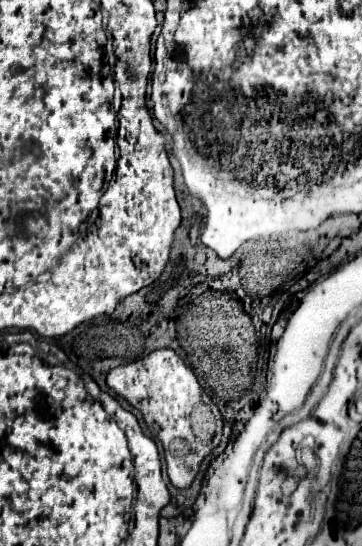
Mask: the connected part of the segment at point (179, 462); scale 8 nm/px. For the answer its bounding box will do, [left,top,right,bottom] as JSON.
[106,348,222,490]

